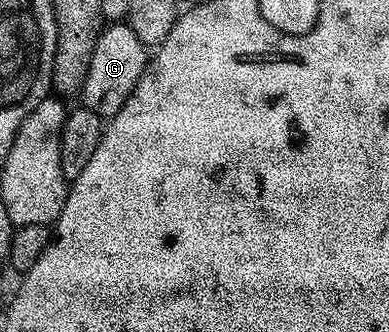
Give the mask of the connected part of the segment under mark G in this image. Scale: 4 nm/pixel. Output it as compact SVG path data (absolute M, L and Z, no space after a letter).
M114 21L103 30L101 37L96 41L96 49L92 53L92 65L88 65L88 77L84 81L80 92L81 106L87 107L92 113L103 117L115 115L128 101L132 89L140 81L148 66L148 48L142 44L139 37L125 22Z

